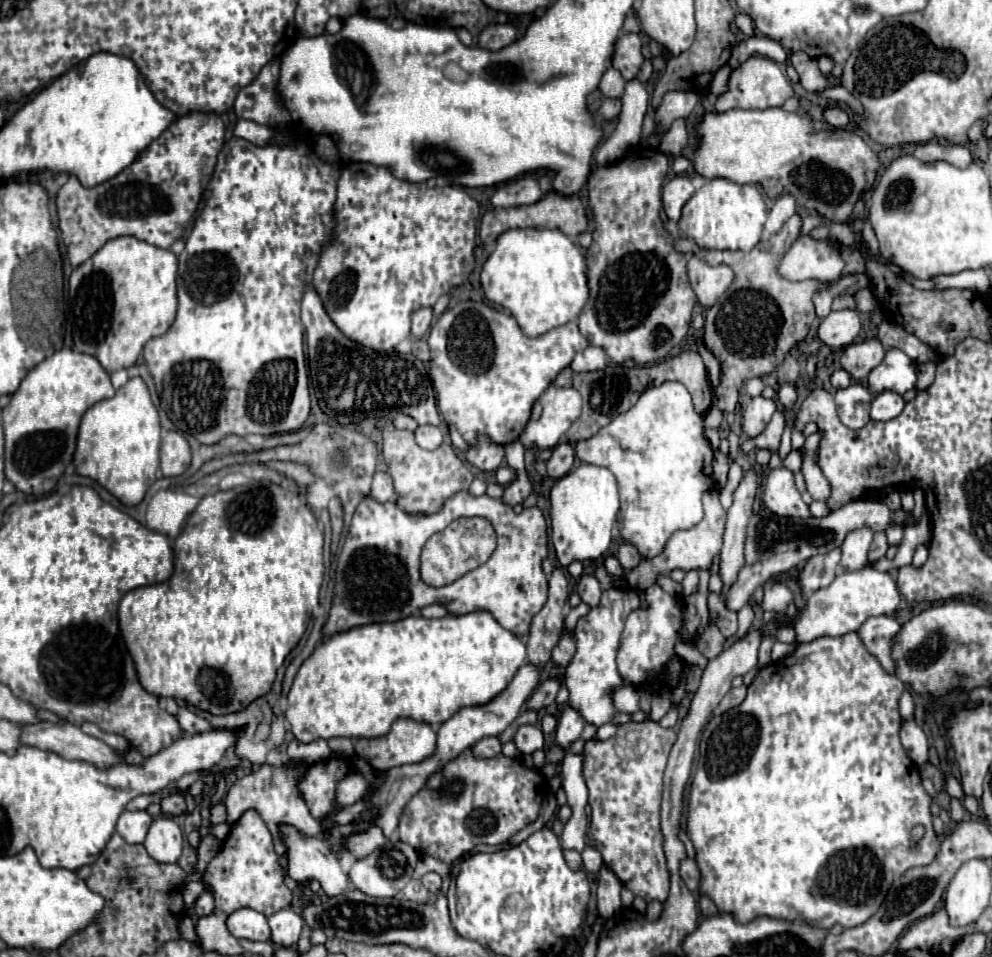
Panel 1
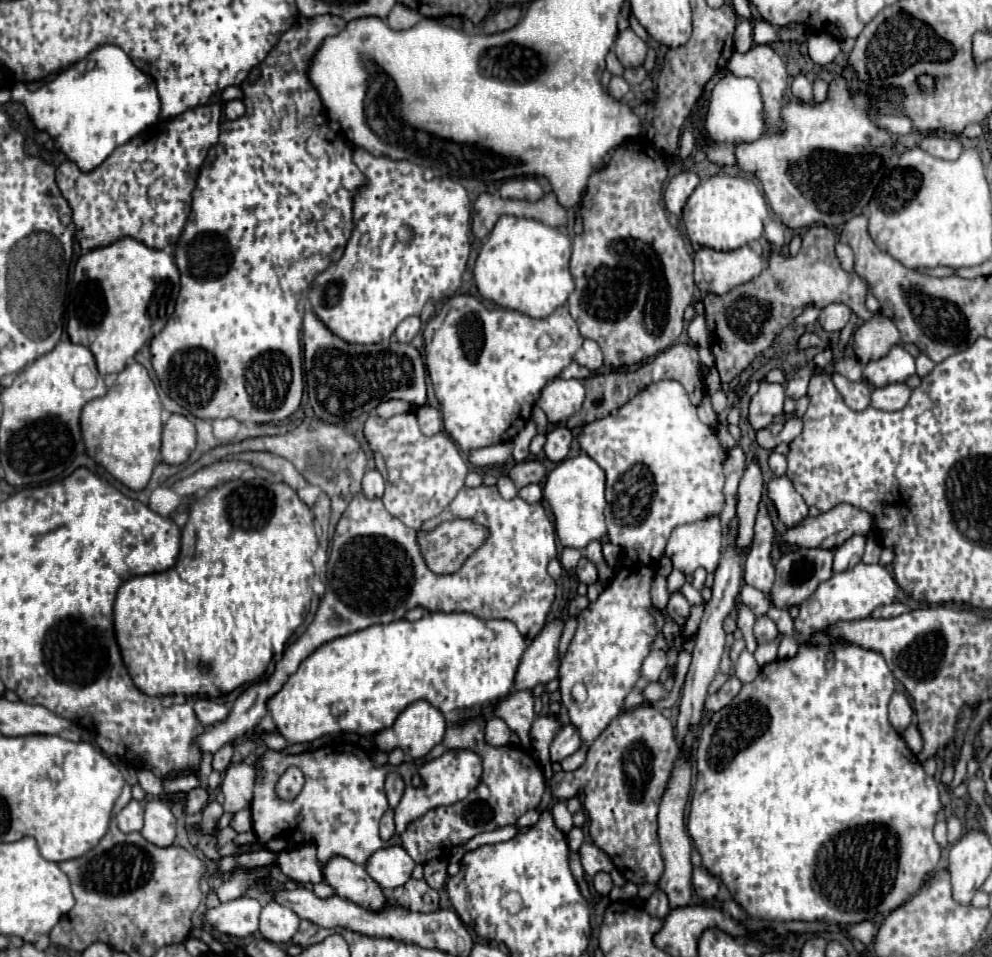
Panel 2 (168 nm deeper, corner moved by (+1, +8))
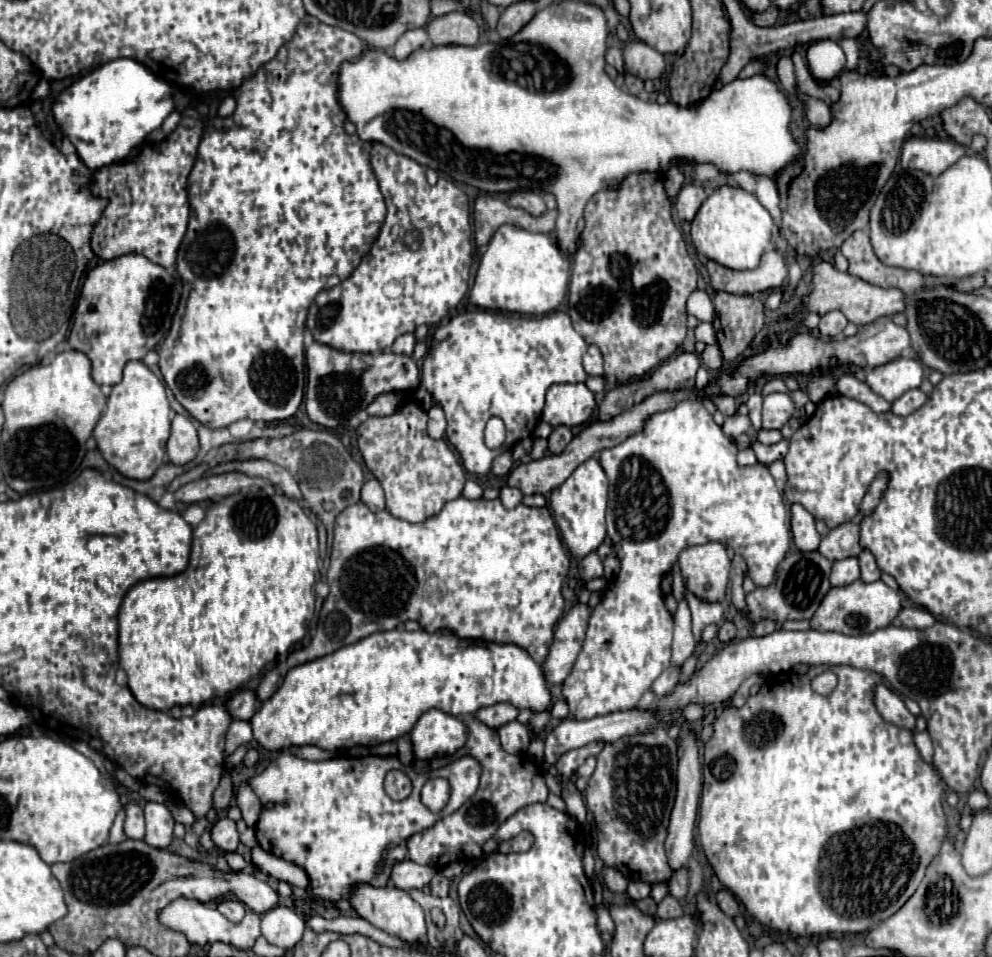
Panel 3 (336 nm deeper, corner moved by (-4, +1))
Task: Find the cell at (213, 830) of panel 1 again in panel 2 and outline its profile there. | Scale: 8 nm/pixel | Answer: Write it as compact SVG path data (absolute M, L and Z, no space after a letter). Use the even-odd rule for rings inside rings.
M245 808L233 815L230 826L237 832L247 832L252 829L252 818L250 808Z

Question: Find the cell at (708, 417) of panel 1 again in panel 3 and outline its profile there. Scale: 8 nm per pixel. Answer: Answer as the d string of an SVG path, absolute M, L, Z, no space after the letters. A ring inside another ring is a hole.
M720 396L720 398L716 398L716 408L718 408L724 416L732 416L732 414L736 414L736 410L738 410L738 402L736 402L736 398L732 398L732 396Z

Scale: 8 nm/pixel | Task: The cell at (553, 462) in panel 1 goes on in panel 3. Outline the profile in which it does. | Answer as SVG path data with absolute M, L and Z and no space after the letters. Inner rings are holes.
M556 426L556 428L552 430L552 434L548 436L548 450L550 450L552 454L560 454L570 440L572 440L570 428L568 428L568 426Z

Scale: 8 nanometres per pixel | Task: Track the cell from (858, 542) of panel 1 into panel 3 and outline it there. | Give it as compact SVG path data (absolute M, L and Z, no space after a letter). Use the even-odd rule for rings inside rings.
M846 558L846 560L834 562L832 574L830 574L832 586L848 586L848 584L856 582L856 578L860 578L858 558Z

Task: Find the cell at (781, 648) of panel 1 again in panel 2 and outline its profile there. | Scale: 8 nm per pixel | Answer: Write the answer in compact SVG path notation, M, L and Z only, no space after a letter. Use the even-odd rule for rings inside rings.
M859 563L849 571L835 573L831 579L821 583L811 599L803 601L799 606L799 614L794 619L796 631L808 637L815 631L837 625L839 621L859 621L871 615L871 611L879 605L887 605L895 601L897 583L893 575L883 565L865 565Z

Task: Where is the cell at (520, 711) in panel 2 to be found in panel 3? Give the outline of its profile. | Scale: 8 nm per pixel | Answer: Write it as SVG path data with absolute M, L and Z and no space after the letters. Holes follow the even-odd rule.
M492 704L484 710L476 710L472 714L474 718L480 718L480 722L484 722L486 726L492 726L492 728L500 728L512 720L516 720L518 716L518 708L514 708L512 704Z

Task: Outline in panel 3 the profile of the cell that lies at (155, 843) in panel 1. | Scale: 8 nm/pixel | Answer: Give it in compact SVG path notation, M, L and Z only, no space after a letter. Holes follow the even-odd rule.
M146 802L144 816L146 816L144 840L154 848L166 848L172 842L172 830L174 830L174 818L168 806L158 802Z

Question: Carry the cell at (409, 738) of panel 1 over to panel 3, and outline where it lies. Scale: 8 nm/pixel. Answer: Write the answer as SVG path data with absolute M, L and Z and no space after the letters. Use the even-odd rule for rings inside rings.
M430 710L420 716L416 726L410 732L414 744L414 756L418 760L444 758L458 752L466 738L468 728L464 720L446 714L442 710Z

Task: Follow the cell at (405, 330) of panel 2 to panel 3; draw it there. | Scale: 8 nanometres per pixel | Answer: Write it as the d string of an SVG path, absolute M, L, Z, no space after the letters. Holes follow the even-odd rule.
M402 334L402 336L396 338L396 342L392 344L392 352L394 352L394 354L408 354L408 356L412 356L414 344L416 344L414 334Z

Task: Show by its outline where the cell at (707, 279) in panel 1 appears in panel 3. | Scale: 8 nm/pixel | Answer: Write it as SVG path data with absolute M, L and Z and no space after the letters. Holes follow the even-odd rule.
M770 250L762 256L760 266L754 270L730 270L716 262L706 264L710 272L710 284L714 290L732 294L756 294L764 290L776 290L786 284L788 264L780 252Z

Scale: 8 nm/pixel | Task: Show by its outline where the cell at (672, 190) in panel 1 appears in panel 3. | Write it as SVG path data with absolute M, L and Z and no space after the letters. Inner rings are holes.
M686 184L686 186L682 186L680 194L678 194L676 200L674 200L678 218L690 222L690 220L696 216L698 208L702 206L704 200L706 200L706 192L704 192L702 186L696 186L696 184Z

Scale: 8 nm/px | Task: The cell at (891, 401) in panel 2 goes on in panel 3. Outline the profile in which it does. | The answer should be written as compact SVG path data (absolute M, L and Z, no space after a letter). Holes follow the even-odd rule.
M908 390L898 400L892 402L892 412L896 416L908 416L914 410L918 410L926 400L928 400L928 396L924 392L920 392L920 390Z

